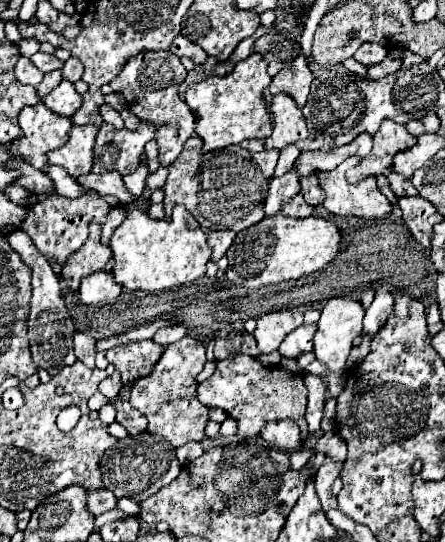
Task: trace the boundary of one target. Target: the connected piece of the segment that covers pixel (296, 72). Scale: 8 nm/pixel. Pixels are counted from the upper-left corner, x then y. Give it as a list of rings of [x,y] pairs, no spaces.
[[[298,56],[288,68],[284,68],[284,70],[280,70],[274,78],[272,78],[272,82],[270,82],[270,86],[264,90],[264,102],[270,106],[270,94],[278,94],[278,92],[286,92],[286,94],[290,94],[300,106],[304,106],[306,104],[306,98],[308,98],[308,94],[310,94],[310,84],[312,84],[312,80],[314,80],[314,74],[310,72],[310,68],[308,68],[308,60],[306,60],[306,56]]]

